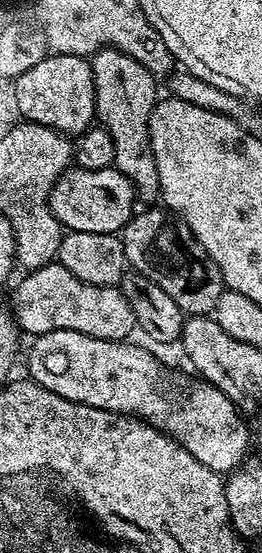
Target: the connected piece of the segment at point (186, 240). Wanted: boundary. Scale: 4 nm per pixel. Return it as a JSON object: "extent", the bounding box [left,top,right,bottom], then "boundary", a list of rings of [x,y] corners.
{"extent":[121,209,225,316],"boundary":[[[166,209],[158,210],[140,210],[132,214],[131,220],[122,229],[121,238],[130,270],[139,271],[135,273],[161,285],[161,289],[177,301],[184,316],[211,315],[217,305],[217,297],[221,297],[225,290],[217,265],[182,219]]]}

